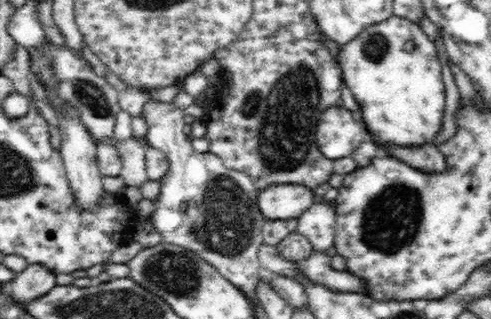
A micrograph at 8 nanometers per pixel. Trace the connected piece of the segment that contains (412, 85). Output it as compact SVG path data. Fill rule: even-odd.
M391 17L341 45L341 79L362 113L369 133L393 145L423 145L441 129L445 87L435 44L416 23Z

